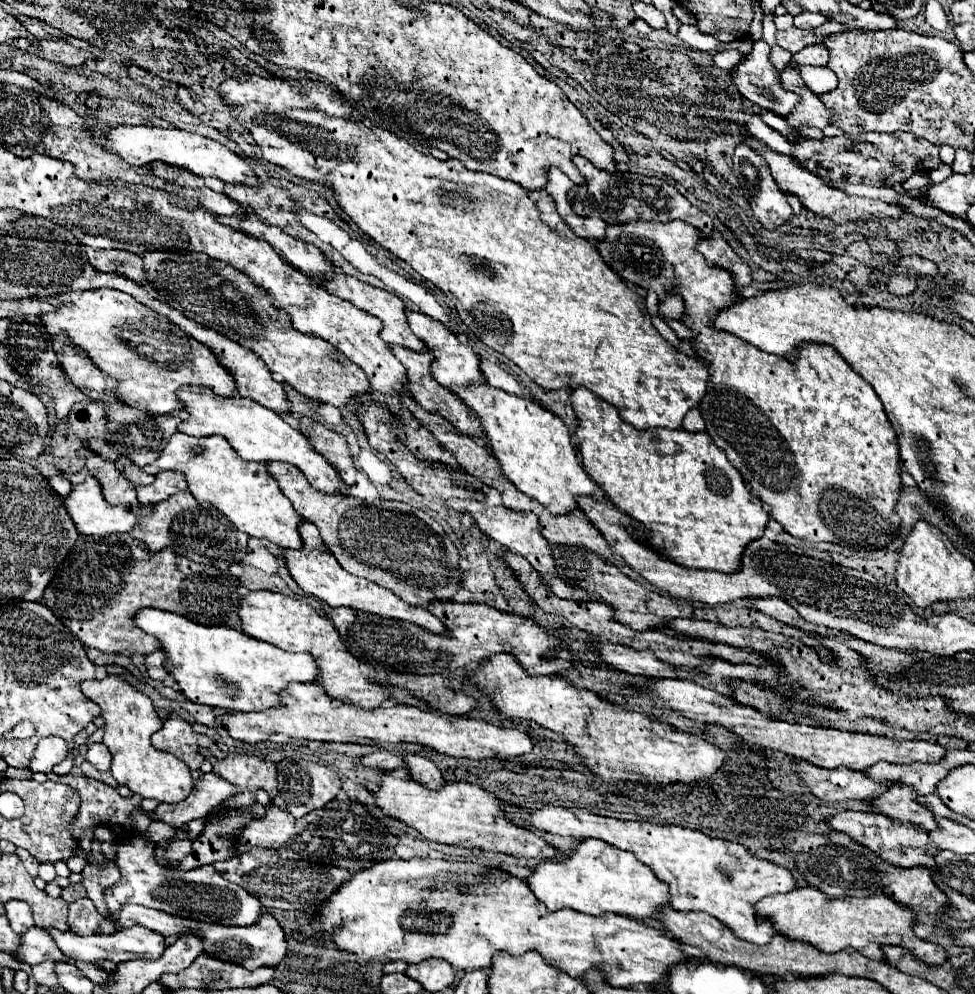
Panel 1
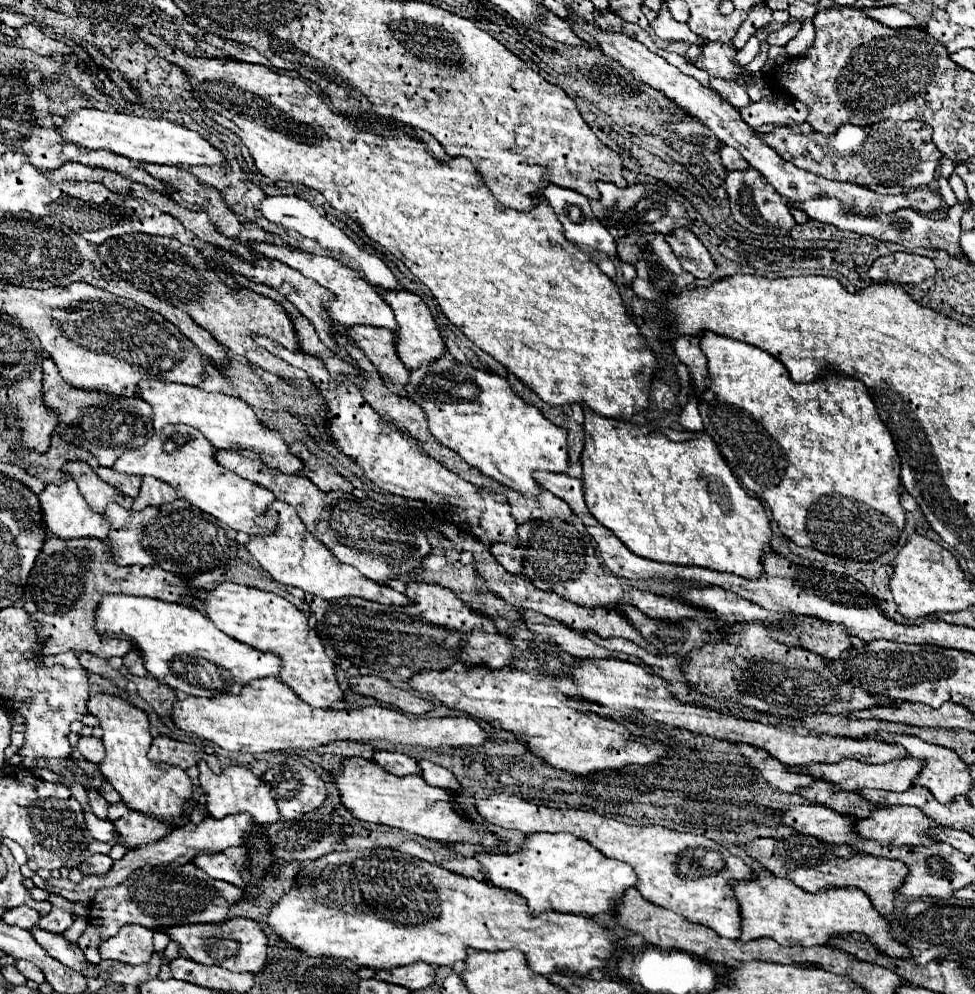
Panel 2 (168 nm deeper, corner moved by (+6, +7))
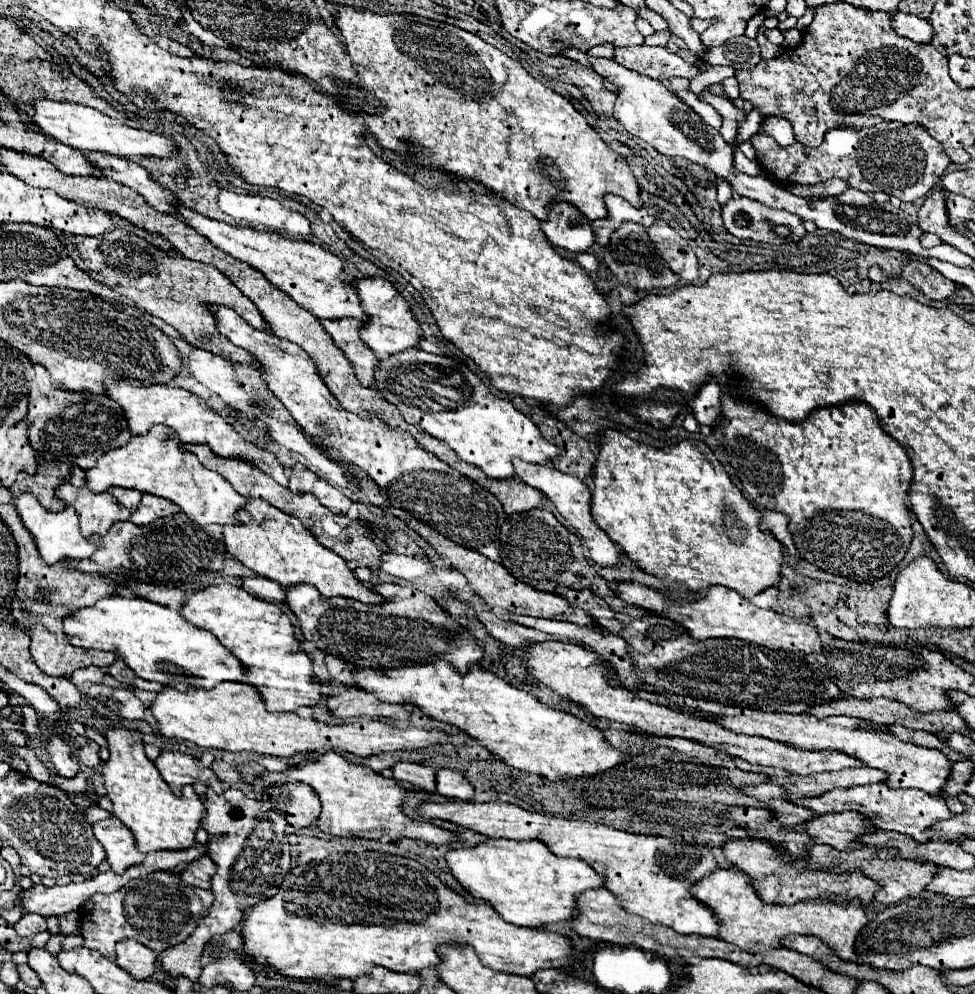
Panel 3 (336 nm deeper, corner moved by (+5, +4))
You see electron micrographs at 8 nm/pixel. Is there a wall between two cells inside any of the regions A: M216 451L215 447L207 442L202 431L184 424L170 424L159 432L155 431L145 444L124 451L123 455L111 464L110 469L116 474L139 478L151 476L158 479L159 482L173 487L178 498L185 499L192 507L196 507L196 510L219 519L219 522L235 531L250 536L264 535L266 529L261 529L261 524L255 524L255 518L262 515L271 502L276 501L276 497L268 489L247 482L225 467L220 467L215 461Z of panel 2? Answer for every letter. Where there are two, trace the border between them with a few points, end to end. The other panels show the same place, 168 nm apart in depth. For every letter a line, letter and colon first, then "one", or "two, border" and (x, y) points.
A: one

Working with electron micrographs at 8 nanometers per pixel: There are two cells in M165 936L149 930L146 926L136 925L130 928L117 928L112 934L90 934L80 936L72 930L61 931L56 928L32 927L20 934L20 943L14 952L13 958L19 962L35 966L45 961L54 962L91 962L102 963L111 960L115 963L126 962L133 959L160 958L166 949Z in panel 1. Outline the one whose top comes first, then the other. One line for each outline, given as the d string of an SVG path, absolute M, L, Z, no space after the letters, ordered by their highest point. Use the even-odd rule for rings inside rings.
M136 925L130 928L117 928L112 934L90 934L80 936L72 930L61 931L56 928L46 927L44 933L55 942L61 953L70 962L102 963L111 960L115 963L126 962L133 959L156 959L160 958L166 949L165 936L149 930L146 926Z
M32 927L24 934L20 934L20 943L12 952L12 956L15 960L30 964L30 966L45 961L68 962L66 956L61 953L49 934L44 933L44 929L39 927Z

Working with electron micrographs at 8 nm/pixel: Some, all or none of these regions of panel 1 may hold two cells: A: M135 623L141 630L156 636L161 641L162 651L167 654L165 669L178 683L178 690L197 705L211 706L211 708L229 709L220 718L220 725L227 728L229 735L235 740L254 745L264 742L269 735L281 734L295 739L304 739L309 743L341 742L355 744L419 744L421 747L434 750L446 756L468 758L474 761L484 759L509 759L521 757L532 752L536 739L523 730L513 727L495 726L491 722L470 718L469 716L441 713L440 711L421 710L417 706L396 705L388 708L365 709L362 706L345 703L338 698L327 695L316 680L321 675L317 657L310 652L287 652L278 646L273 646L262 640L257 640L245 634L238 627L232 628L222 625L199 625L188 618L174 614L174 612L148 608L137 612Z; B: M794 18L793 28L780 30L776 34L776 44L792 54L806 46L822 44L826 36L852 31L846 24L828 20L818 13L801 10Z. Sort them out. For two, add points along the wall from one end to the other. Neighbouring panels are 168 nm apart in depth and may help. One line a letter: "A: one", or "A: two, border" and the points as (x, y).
A: two, border (315, 683), (293, 682), (280, 695), (281, 704), (276, 707), (256, 711), (230, 711)
B: two, border (827, 18), (823, 23), (812, 29), (794, 27)

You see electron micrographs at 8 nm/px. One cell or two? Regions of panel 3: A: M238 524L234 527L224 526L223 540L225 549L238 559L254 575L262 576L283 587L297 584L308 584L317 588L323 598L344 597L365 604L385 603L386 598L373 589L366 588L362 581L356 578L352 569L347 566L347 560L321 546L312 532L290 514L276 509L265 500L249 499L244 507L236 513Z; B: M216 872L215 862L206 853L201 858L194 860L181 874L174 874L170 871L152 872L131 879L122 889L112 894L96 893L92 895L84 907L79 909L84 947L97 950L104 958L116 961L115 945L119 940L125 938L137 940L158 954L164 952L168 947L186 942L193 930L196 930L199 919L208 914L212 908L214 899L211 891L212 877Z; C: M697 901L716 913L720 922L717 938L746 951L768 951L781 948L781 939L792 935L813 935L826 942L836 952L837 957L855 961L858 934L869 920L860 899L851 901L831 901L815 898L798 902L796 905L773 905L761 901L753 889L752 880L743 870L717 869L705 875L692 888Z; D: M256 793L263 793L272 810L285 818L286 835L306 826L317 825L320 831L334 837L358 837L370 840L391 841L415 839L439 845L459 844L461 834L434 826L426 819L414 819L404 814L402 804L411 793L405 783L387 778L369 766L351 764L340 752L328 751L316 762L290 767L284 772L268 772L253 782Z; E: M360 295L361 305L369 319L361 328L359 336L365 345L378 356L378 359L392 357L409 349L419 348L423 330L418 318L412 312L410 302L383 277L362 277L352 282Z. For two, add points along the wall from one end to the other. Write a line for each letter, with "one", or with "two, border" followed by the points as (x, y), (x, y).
A: one
B: two, border (180, 874), (180, 878), (186, 884), (210, 890)
C: one
D: two, border (262, 792), (269, 785), (284, 782), (302, 781), (308, 784), (320, 802), (316, 823)
E: one

